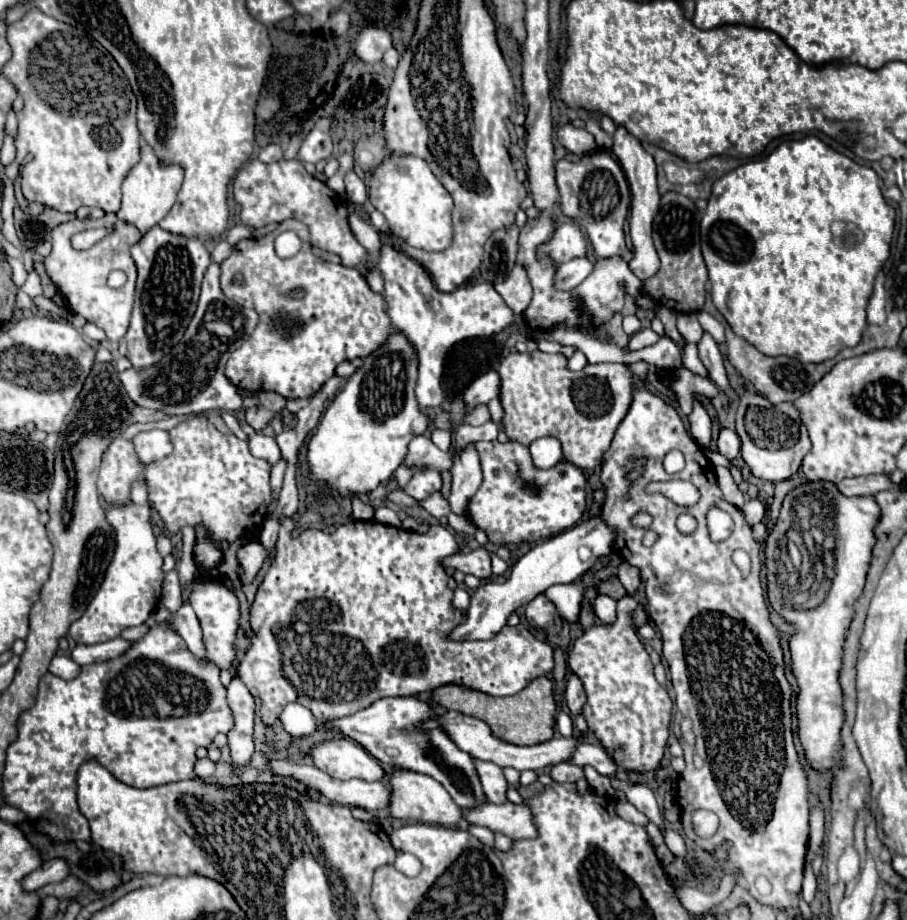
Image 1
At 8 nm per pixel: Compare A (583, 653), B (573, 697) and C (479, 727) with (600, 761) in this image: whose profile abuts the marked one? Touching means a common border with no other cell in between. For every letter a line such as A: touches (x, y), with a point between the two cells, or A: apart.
A: touches (608, 753)
B: apart
C: touches (575, 748)

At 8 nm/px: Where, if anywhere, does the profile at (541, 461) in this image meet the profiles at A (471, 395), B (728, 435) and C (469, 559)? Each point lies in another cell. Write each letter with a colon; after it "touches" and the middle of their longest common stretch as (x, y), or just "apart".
A: apart
B: apart
C: apart

